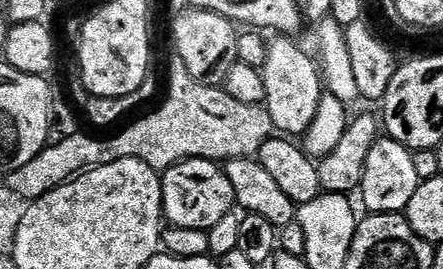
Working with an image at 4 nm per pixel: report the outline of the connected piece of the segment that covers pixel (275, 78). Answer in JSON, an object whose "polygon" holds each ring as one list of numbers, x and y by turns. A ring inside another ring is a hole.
{"polygon":[[277,34,272,38,268,41,267,62,262,68,265,107,278,133,301,136,315,120,325,90,323,78,316,59,313,60,297,43,293,42,292,37]]}

